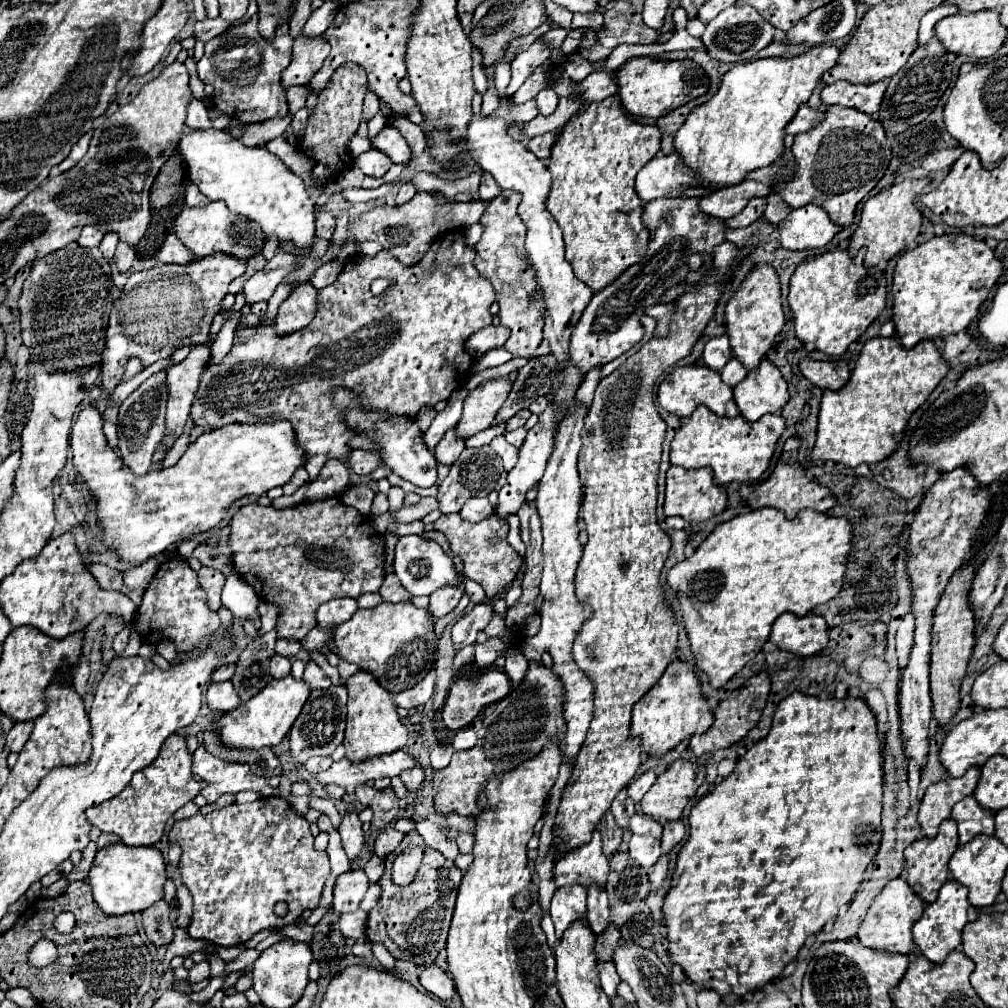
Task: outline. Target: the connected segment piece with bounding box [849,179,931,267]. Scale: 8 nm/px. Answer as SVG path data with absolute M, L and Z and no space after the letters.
M903 179L901 183L889 187L887 191L881 191L875 197L871 197L869 201L865 201L859 227L853 233L851 243L849 243L849 255L855 257L861 247L867 247L867 255L865 255L863 263L865 263L865 267L873 267L873 265L879 265L881 261L889 261L895 255L913 249L915 237L919 235L921 221L923 221L921 209L915 205L915 199L929 183L931 183L931 179Z

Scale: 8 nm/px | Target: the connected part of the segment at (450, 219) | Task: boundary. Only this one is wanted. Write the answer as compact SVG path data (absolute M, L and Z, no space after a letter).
M417 193L409 203L399 207L371 207L351 221L353 241L379 241L383 249L391 251L395 259L403 265L415 265L429 251L437 233L443 233L449 225L471 225L477 223L485 211L485 201L469 201L469 203L439 203L435 195Z

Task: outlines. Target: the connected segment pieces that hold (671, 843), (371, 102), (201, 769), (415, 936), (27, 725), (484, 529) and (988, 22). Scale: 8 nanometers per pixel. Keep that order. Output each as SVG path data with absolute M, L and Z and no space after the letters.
M681 819L667 821L663 827L663 837L661 837L661 851L671 851L685 835L685 825Z
M367 91L365 97L365 107L363 107L363 119L369 121L375 113L379 113L379 99L375 95L371 95L371 91Z
M199 745L193 753L193 775L199 775L203 781L207 781L207 787L201 791L201 795L209 803L215 803L223 793L241 793L247 789L264 797L279 795L278 788L267 787L267 781L253 775L245 763L217 759L205 749L205 745Z
M417 831L405 835L401 845L385 857L385 873L379 879L381 897L377 905L369 911L367 921L367 939L371 943L383 943L395 959L413 961L417 965L433 965L435 957L441 949L445 949L447 931L455 907L457 889L461 883L461 869L455 867L453 861L445 859L435 849L425 849L425 857L415 881L407 887L399 887L391 881L391 863L393 859L405 851L407 847L423 847L423 837Z
M33 721L15 723L15 727L7 735L7 751L17 751L19 753L23 749L23 745L27 743L31 731L33 731Z
M441 515L433 525L447 537L451 551L463 559L465 577L477 581L485 589L487 597L495 597L515 579L523 561L515 553L515 549L507 543L509 525L505 521L491 515L479 523L471 523L465 521L461 515Z
M977 11L967 15L951 15L937 23L935 35L945 43L945 49L955 55L969 55L969 57L991 57L1007 39L1007 27L999 21L999 11Z

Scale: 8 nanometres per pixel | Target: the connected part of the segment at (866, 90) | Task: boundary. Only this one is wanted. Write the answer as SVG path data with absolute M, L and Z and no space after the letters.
M839 81L823 89L821 101L825 105L843 105L843 107L863 111L867 115L875 115L881 109L885 89L887 89L885 81L871 83L871 85L853 85L847 81Z

